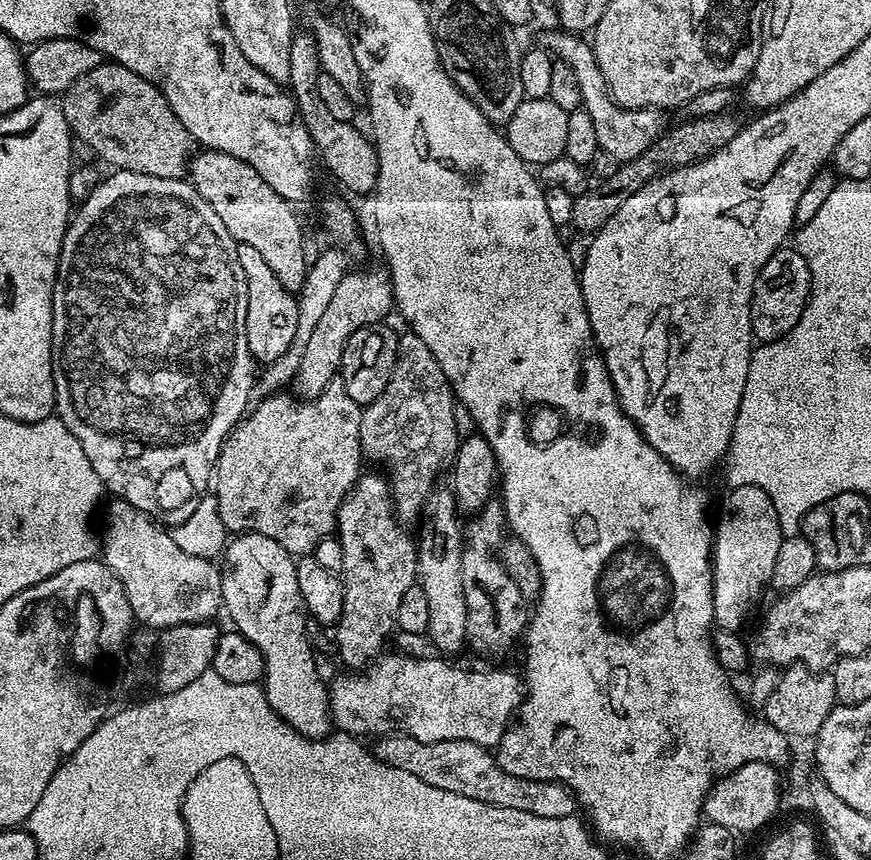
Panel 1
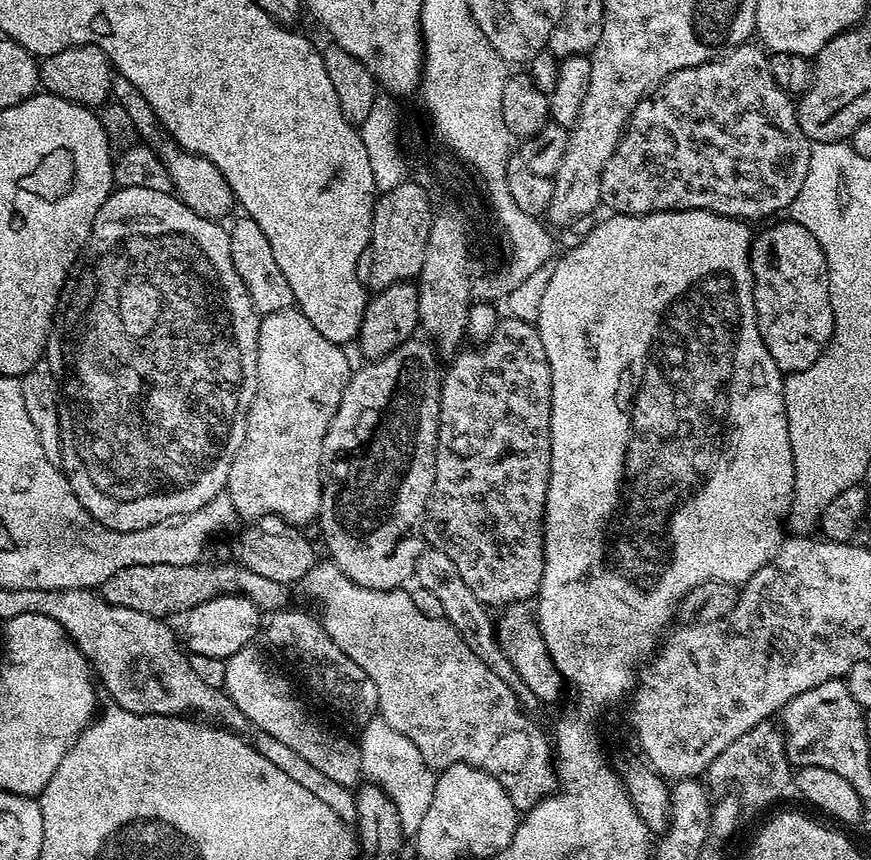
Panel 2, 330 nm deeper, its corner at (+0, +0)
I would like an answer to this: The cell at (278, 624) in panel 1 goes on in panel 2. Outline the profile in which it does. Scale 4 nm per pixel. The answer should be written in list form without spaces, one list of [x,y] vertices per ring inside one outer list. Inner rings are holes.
[[[256,646],[238,650],[226,661],[226,682],[223,687],[229,698],[252,723],[253,729],[261,728],[295,753],[306,758],[311,766],[322,771],[326,777],[344,787],[355,787],[362,780],[364,757],[359,743],[346,737],[336,737],[328,728],[323,728],[310,713],[304,709],[302,701],[296,697],[292,684],[284,676],[279,676],[264,661],[262,653]]]

